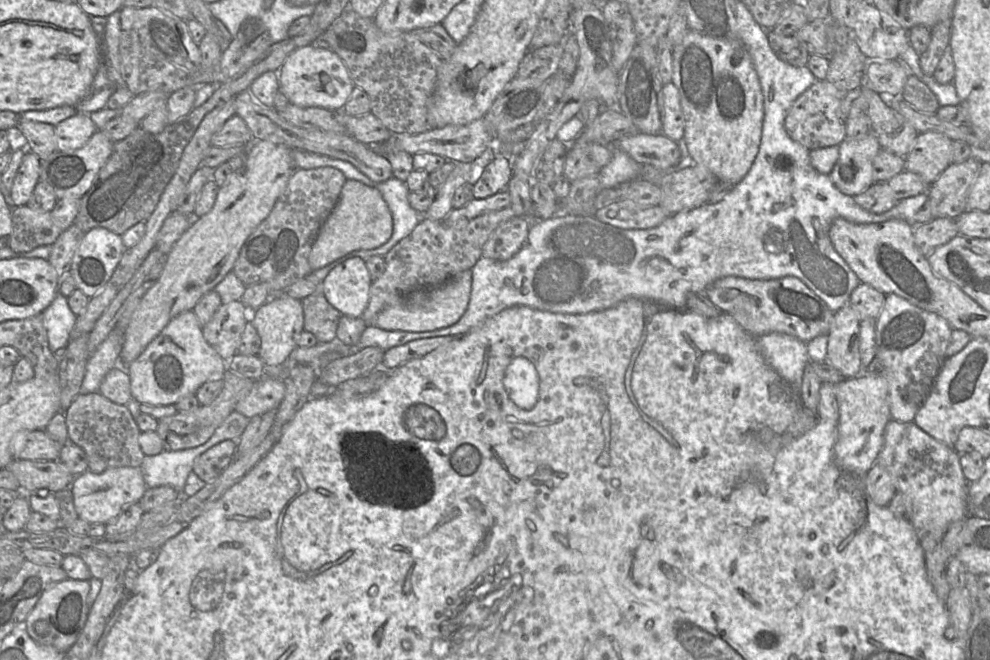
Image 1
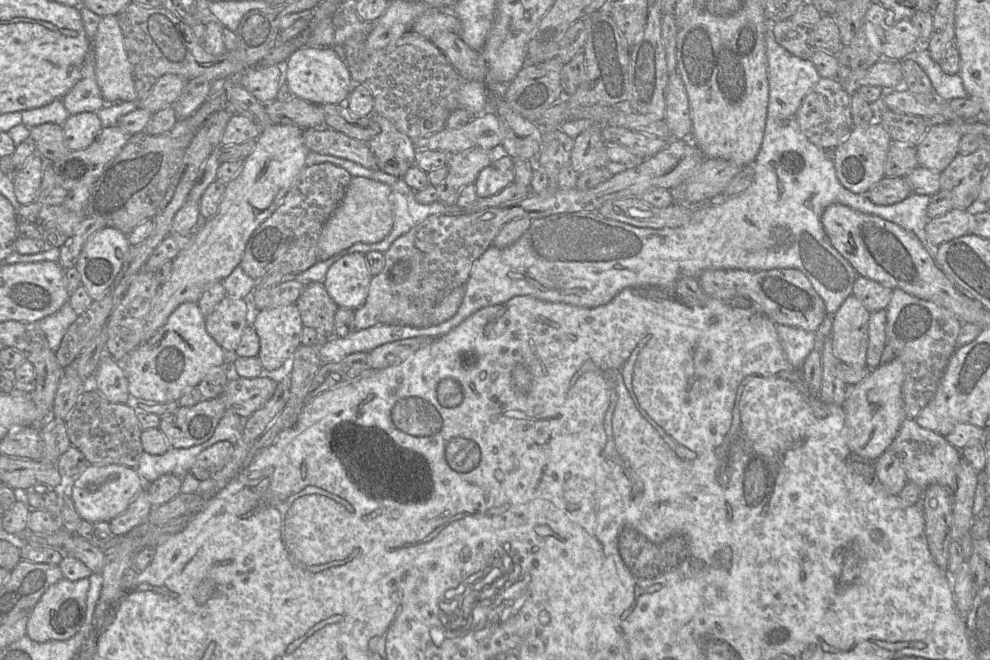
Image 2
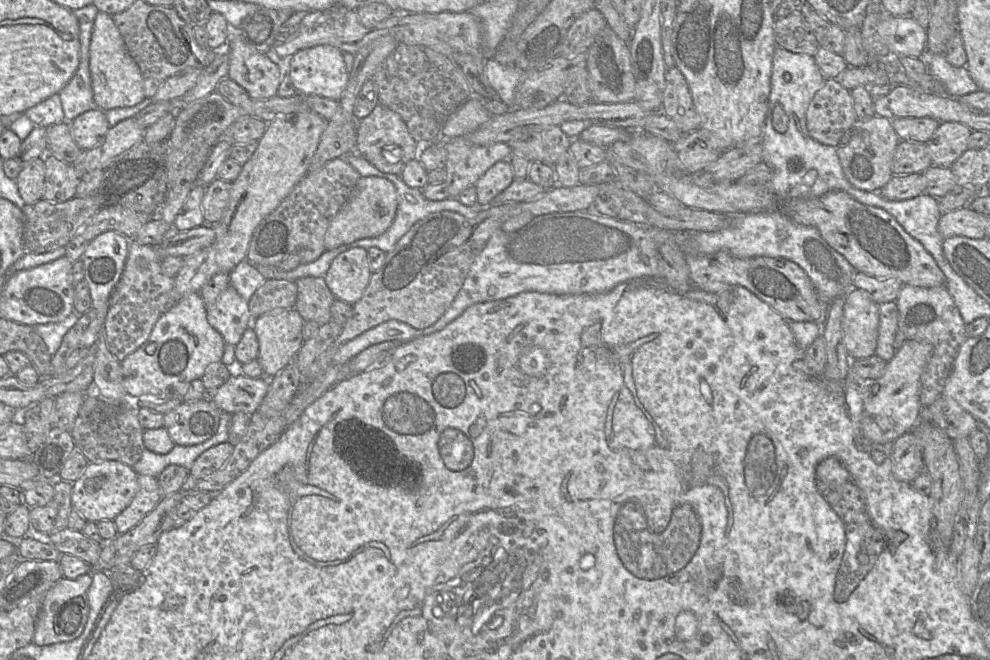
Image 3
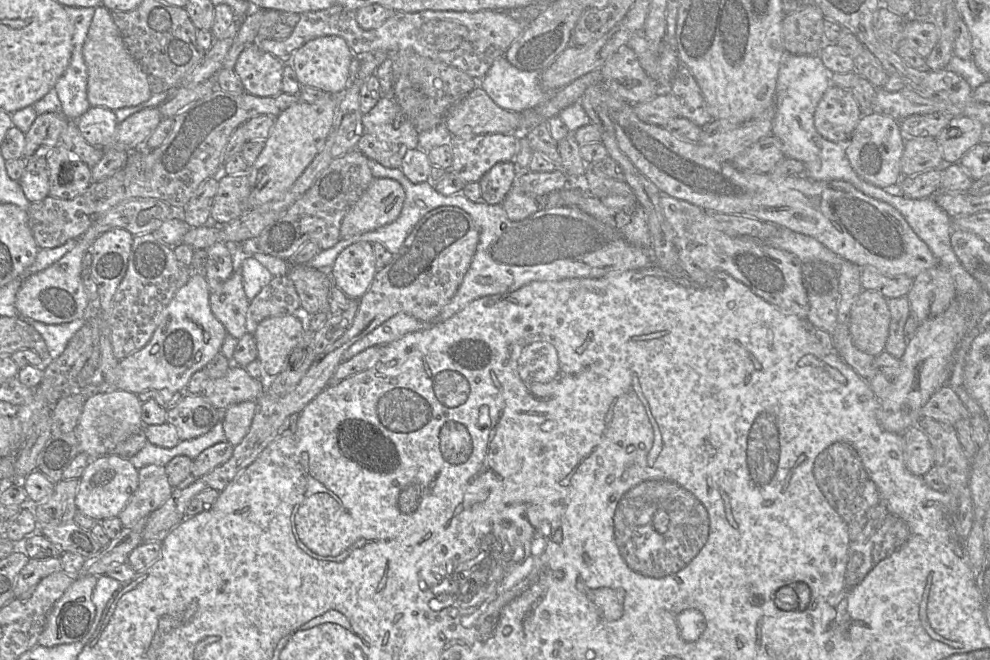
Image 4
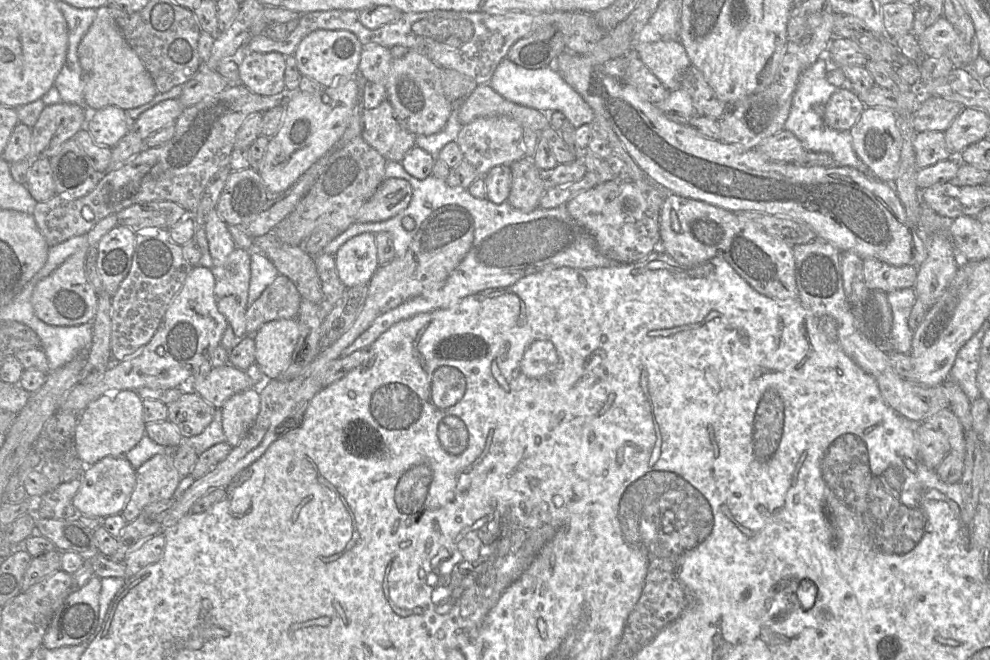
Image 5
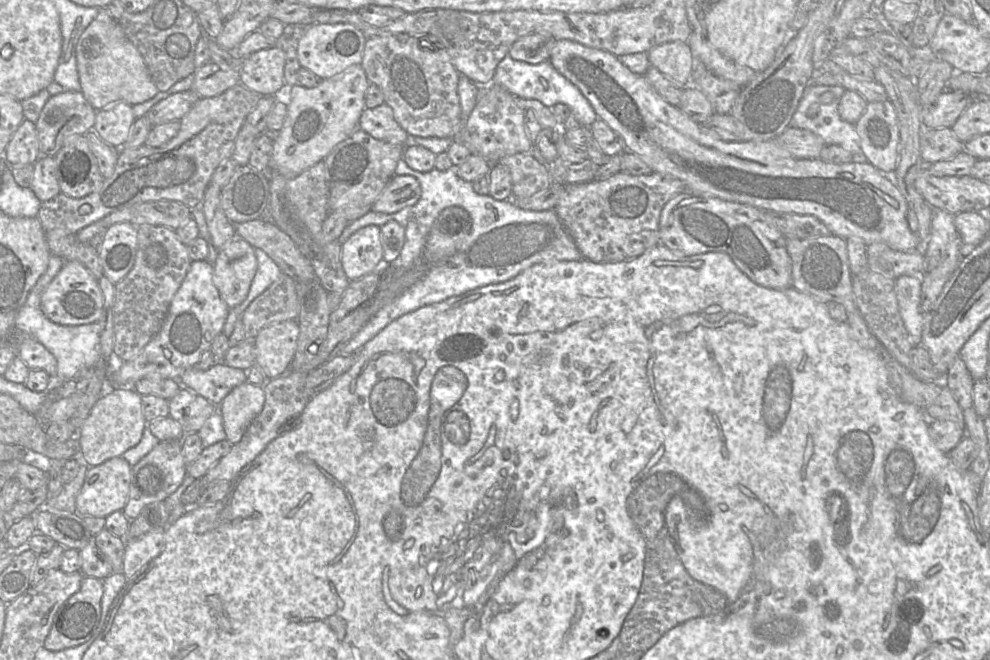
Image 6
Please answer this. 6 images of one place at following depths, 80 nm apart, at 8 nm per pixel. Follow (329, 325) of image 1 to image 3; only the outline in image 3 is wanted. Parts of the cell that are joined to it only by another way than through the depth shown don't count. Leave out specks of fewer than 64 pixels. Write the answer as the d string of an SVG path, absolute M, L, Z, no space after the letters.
M303 277L295 281L298 289L295 309L306 321L315 321L321 326L331 321L331 306L335 300L334 295L328 288L324 277Z

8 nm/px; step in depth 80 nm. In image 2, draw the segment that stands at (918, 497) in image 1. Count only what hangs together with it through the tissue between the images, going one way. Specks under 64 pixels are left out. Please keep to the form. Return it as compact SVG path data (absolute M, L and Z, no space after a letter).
M906 418L888 449L900 460L908 482L924 489L930 484L955 488L961 451L949 444L940 434L921 427L914 419Z

